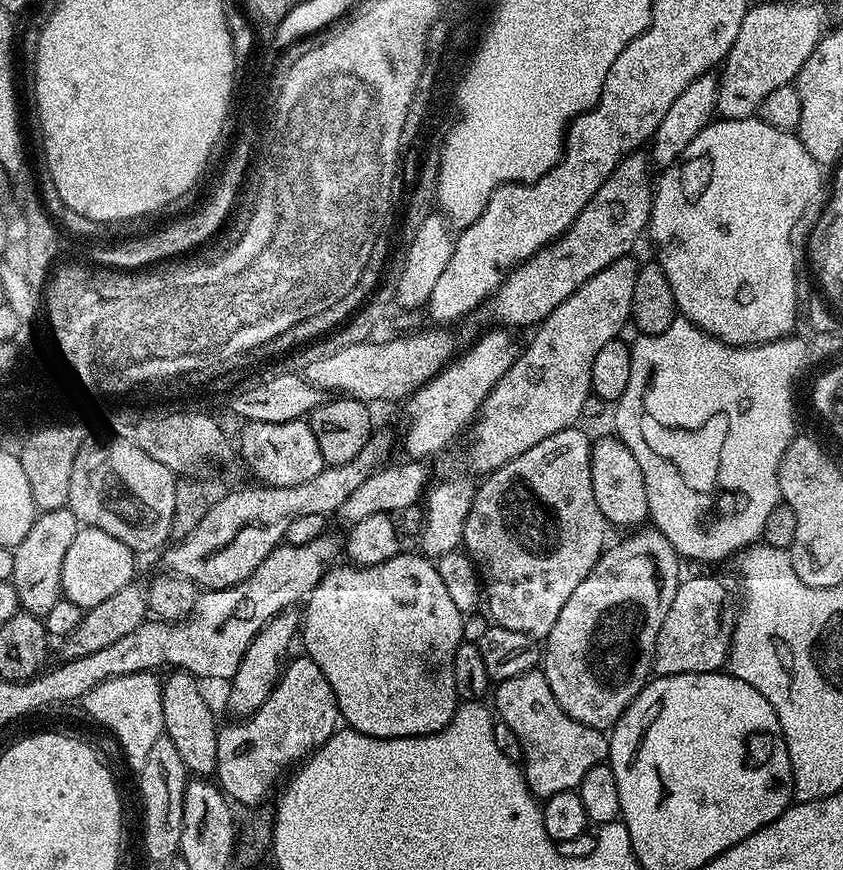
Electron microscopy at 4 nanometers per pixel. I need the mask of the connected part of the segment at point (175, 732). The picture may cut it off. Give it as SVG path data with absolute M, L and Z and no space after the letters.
M179 670L168 674L168 680L166 676L162 684L164 731L170 742L174 742L174 750L178 750L178 758L184 760L184 767L189 773L200 778L211 777L216 771L218 758L218 723L212 717L212 708L204 701L196 677Z

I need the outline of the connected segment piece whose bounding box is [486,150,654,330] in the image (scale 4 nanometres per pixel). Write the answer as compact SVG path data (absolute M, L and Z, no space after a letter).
M637 150L624 157L610 178L602 182L598 194L586 202L582 214L574 218L571 226L552 244L512 269L486 301L489 314L500 323L497 325L517 330L541 324L555 308L566 302L566 298L570 298L570 294L574 294L574 290L594 278L598 270L629 255L640 235L643 237L648 230L654 195L654 172L652 176L651 171L649 157L643 151Z

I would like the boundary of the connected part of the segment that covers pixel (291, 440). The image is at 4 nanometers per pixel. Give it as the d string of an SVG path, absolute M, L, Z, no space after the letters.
M307 419L294 422L247 422L240 432L240 456L257 476L261 485L269 488L298 486L325 468L322 450L314 439Z

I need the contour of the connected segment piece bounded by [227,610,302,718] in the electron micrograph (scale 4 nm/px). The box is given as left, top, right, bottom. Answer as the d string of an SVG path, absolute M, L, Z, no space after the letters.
M292 610L279 612L250 642L234 678L227 685L228 708L236 715L233 717L253 716L258 710L258 706L262 706L262 702L266 702L266 698L276 687L276 682L280 679L282 665L290 656L288 647L291 646L295 636L297 639L302 628L301 617L297 613L295 616L294 613L295 611Z

